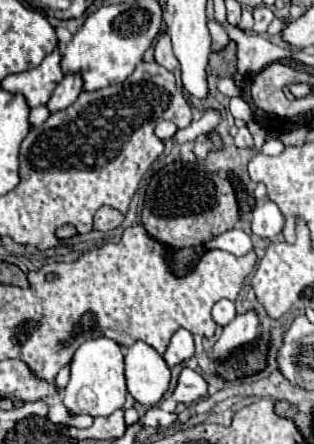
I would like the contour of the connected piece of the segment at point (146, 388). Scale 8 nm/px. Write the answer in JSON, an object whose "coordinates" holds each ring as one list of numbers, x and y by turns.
{"coordinates":[[144,341,126,349,128,393,142,405,156,405,170,385,170,367,164,357]]}

